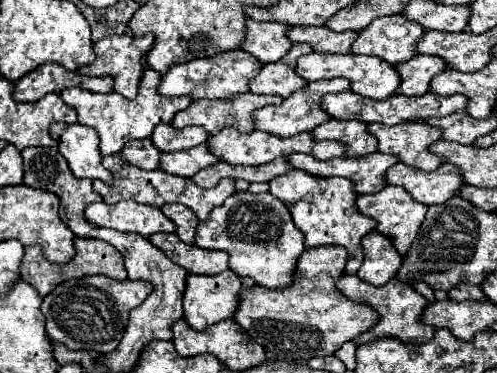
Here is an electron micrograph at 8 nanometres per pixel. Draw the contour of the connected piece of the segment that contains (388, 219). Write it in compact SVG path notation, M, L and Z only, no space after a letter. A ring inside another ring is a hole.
M387 185L383 191L379 193L371 193L371 195L359 195L357 199L357 207L359 211L365 211L365 215L373 217L377 221L377 231L385 233L391 237L395 249L405 257L411 249L411 243L425 219L425 213L427 213L427 205L423 203L417 203L415 199L411 199L411 195L403 189L403 187L397 187L397 185Z

